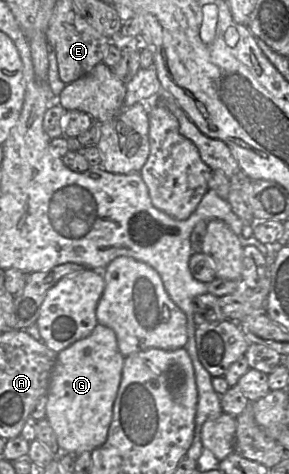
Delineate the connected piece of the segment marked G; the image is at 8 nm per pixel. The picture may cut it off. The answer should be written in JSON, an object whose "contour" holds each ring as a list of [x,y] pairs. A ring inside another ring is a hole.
{"contour":[[[99,323],[89,336],[57,354],[46,393],[45,419],[56,435],[61,452],[72,455],[91,453],[105,443],[124,360],[115,332]]]}

